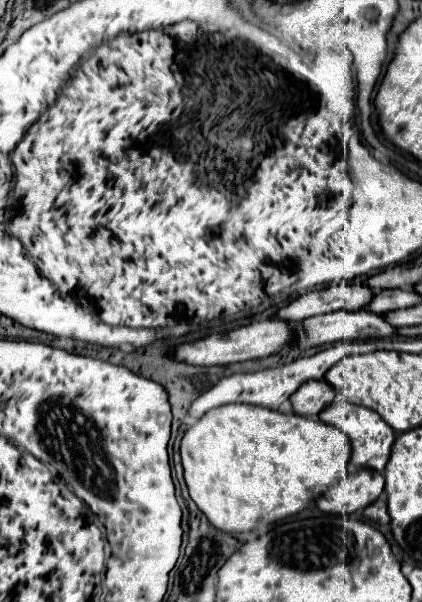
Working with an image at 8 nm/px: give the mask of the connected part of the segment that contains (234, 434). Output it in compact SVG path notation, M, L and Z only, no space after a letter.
M248 404L220 406L206 412L194 426L186 430L182 438L180 456L184 480L190 498L206 514L212 526L230 534L250 532L258 524L272 524L302 512L308 502L316 500L316 496L322 496L330 486L338 484L342 478L348 478L349 474L365 469L352 466L352 440L350 446L348 438L350 440L350 436L344 436L344 432L338 428L298 414L282 414Z

